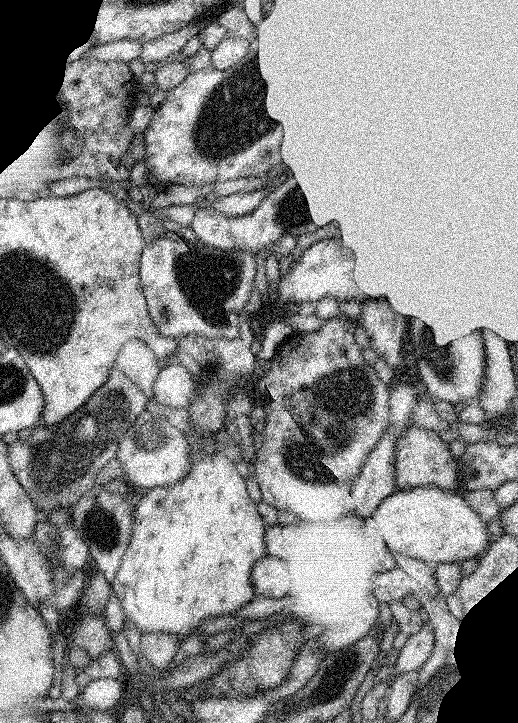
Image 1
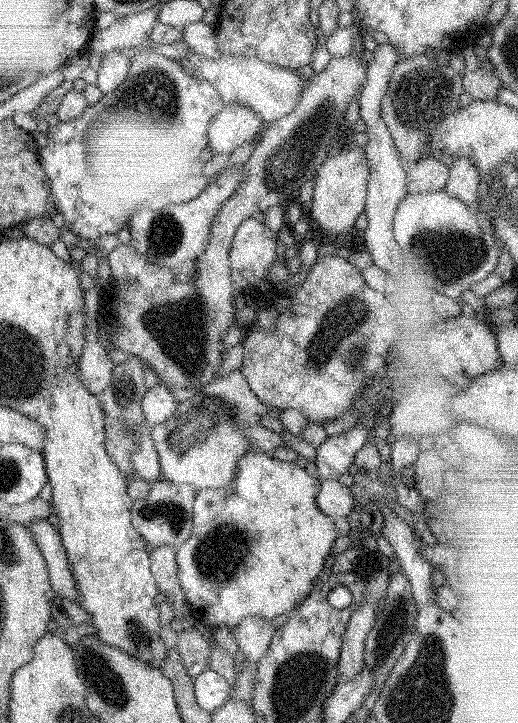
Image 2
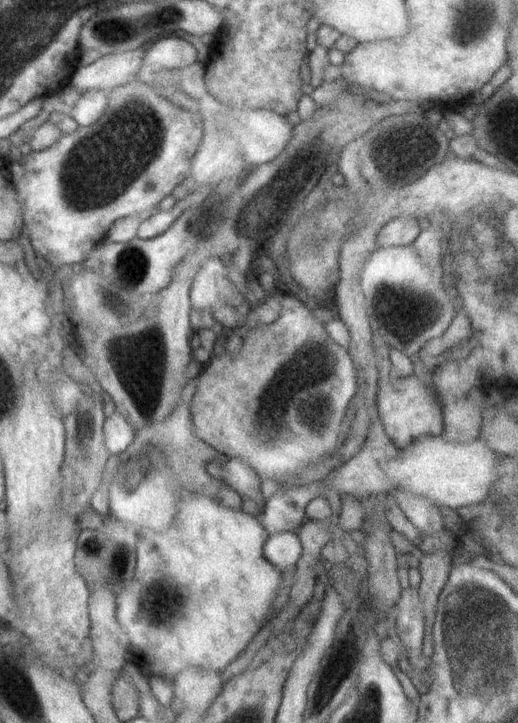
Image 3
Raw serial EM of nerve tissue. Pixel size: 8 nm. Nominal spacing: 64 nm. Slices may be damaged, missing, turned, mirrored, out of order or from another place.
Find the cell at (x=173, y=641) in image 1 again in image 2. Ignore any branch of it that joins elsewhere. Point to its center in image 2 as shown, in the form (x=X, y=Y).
(x=253, y=635)

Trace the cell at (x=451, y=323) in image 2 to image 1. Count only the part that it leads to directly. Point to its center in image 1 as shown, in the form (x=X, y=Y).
(x=422, y=459)

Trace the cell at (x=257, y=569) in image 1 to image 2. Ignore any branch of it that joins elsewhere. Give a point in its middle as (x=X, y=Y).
(x=335, y=500)

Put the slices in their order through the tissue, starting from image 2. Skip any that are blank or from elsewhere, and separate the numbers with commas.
2, 3, 1

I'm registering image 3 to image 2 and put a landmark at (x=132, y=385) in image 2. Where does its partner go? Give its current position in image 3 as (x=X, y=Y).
(x=93, y=413)

